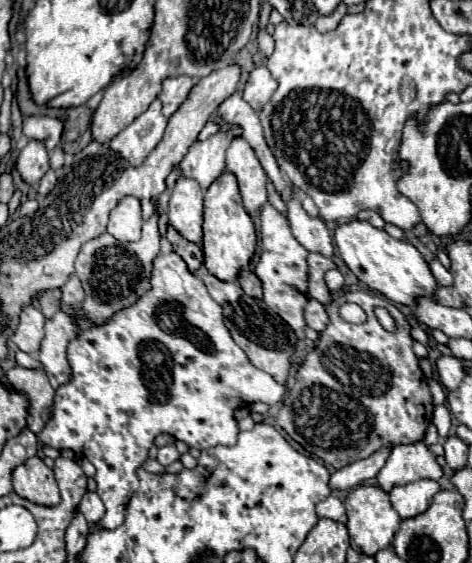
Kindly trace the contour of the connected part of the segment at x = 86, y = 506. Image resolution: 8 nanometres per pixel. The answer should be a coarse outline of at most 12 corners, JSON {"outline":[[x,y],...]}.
{"outline":[[87,492],[79,510],[93,526],[105,516],[105,506],[95,492]]}

